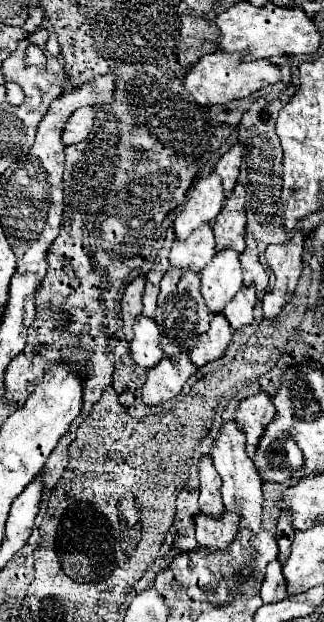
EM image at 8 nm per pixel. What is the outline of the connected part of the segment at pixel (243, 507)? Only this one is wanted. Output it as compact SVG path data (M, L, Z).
M227 421L221 427L221 435L215 441L215 449L213 449L213 465L217 469L217 473L223 479L221 485L221 499L227 511L231 513L239 513L239 525L237 525L237 533L243 529L251 529L253 533L261 531L261 503L263 503L263 491L261 491L261 479L257 475L257 469L253 465L253 461L247 457L245 453L245 437L237 427L237 421Z

